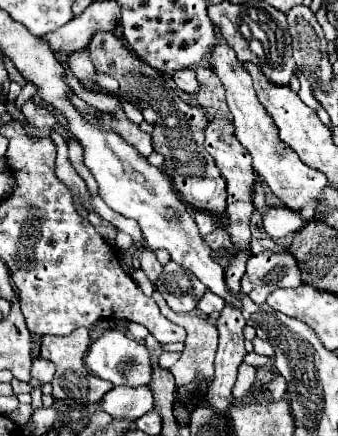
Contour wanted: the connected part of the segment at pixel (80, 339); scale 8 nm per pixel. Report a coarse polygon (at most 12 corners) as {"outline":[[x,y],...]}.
{"outline":[[87,328],[43,336],[41,358],[57,366],[53,398],[71,408],[99,402],[113,388],[85,358]]}

